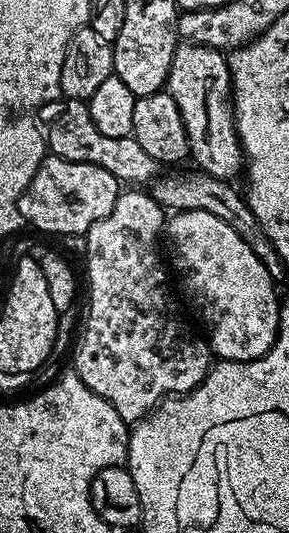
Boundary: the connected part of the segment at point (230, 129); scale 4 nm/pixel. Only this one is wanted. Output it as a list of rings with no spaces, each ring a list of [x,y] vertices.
[[[188,42],[178,43],[175,58],[171,58],[171,70],[167,74],[165,88],[175,98],[175,106],[179,106],[179,114],[183,114],[183,126],[187,130],[189,154],[200,171],[208,176],[220,180],[236,181],[243,172],[243,153],[241,140],[237,137],[237,118],[233,114],[231,99],[231,77],[229,74],[229,61],[226,53],[220,48],[208,48]]]

